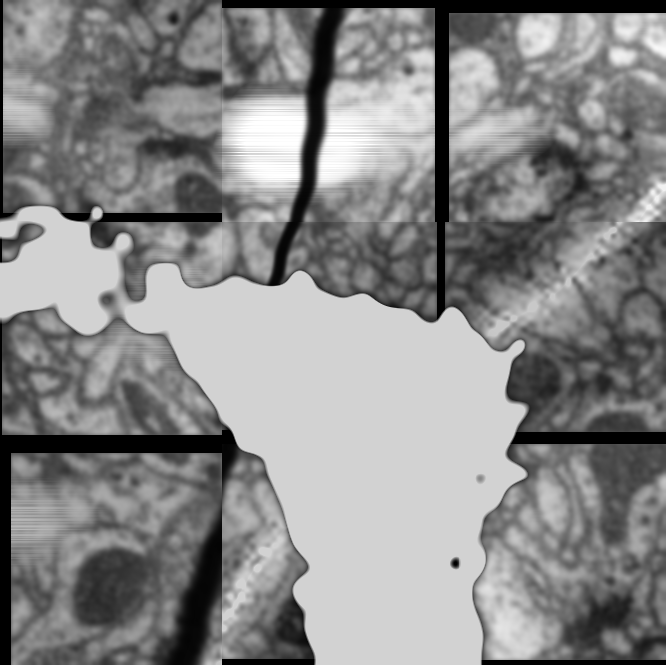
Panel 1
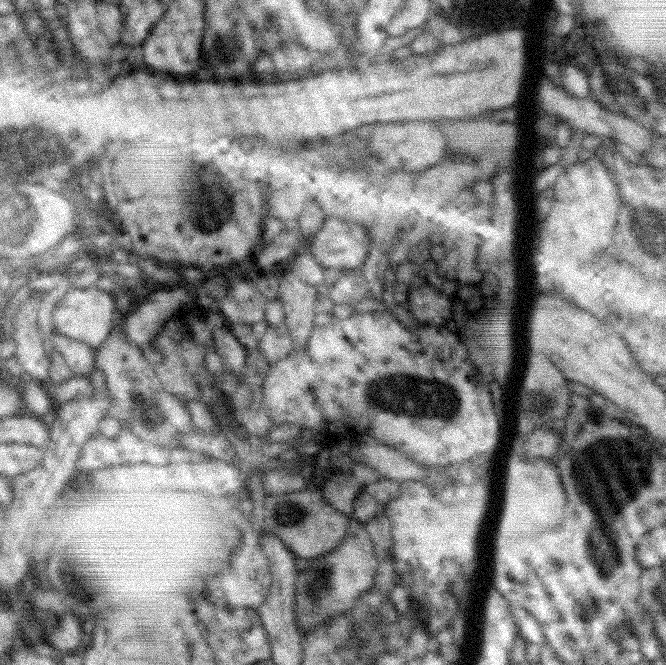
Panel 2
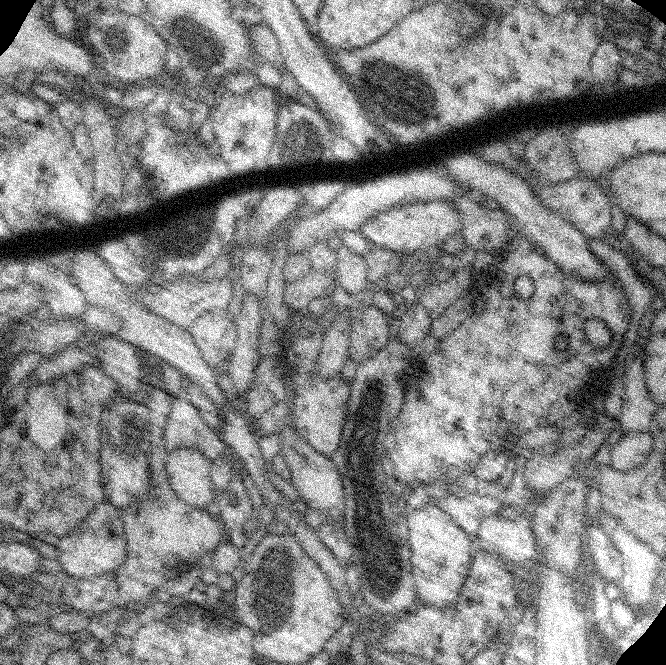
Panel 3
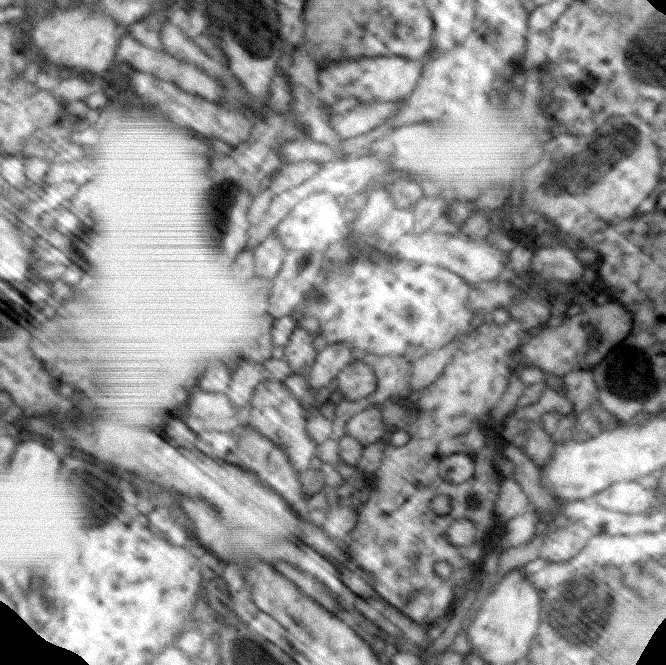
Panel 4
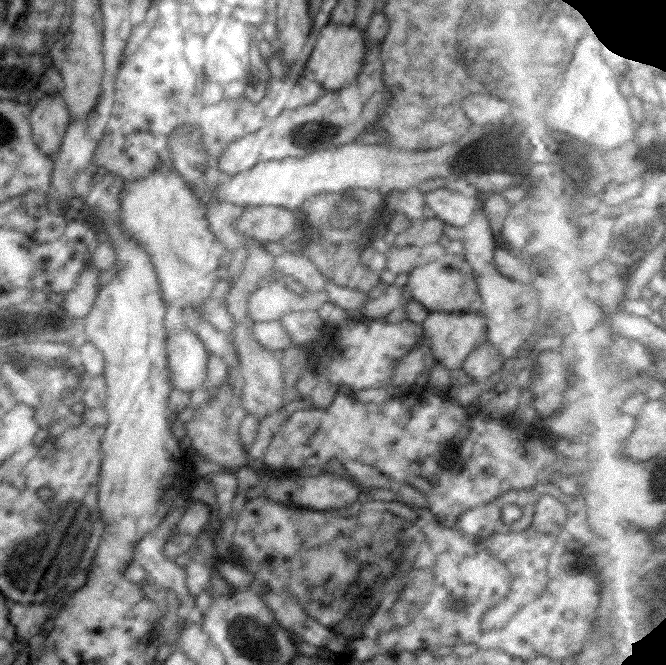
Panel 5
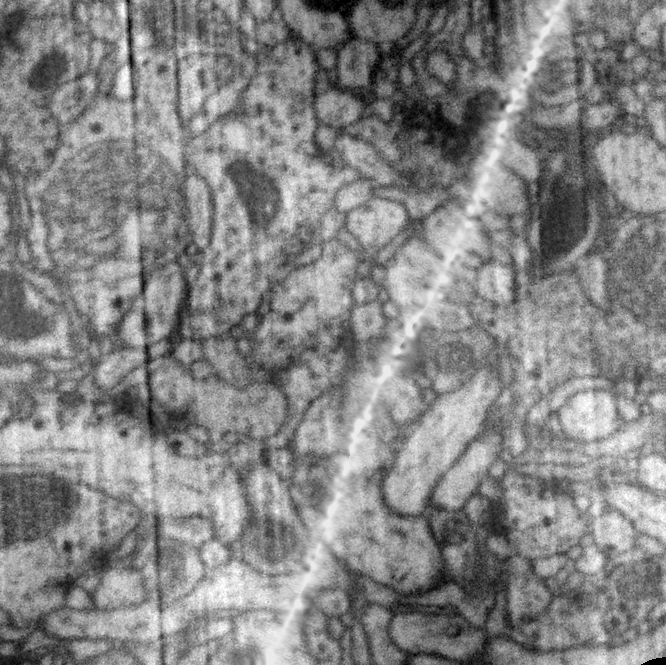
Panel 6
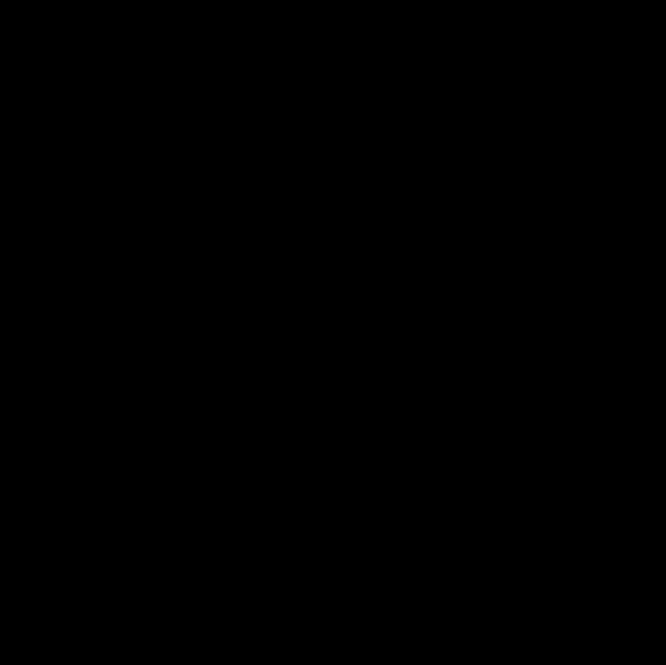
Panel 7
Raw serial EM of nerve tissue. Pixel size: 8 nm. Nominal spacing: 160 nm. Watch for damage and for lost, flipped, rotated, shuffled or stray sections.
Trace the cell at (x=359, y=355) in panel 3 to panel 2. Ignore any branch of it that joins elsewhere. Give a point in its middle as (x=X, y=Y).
(x=429, y=308)

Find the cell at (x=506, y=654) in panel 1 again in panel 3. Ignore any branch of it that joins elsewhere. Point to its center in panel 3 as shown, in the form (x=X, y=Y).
(x=286, y=602)

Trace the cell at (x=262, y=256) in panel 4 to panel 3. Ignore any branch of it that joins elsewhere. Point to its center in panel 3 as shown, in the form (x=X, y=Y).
(x=182, y=304)

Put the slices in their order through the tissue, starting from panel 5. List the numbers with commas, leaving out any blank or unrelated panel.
5, 6, 1, 2, 4, 3

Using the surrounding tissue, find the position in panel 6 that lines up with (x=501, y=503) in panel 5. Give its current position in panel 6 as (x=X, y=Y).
(x=231, y=115)

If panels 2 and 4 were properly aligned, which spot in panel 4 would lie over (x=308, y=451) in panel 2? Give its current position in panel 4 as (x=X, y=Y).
(x=346, y=207)

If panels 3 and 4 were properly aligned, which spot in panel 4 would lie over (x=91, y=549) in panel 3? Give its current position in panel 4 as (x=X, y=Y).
(x=455, y=27)

